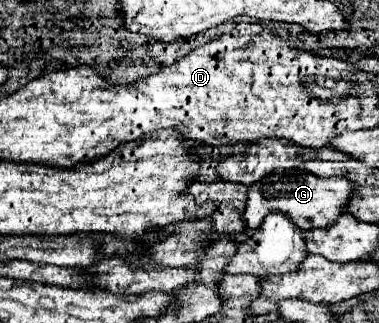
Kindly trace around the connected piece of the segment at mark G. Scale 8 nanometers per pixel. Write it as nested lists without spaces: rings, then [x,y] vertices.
[[[300,168],[272,172],[248,188],[248,204],[244,210],[244,224],[248,228],[256,228],[268,216],[268,212],[280,210],[282,214],[288,214],[288,218],[292,218],[292,222],[300,230],[328,228],[336,222],[336,218],[342,212],[346,212],[350,198],[354,194],[354,188],[356,188],[356,184],[350,182],[348,178],[340,178],[340,176],[322,178],[322,176],[304,172]]]

